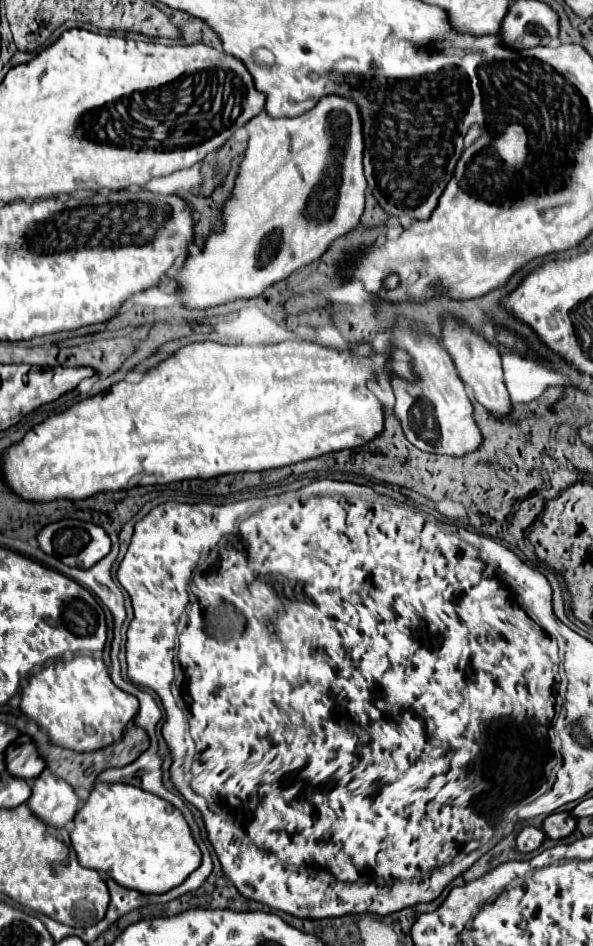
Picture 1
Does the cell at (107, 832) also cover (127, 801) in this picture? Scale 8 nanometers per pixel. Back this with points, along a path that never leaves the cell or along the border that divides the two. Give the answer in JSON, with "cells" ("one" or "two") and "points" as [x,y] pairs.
{"cells":"one","points":[[112,814]]}

